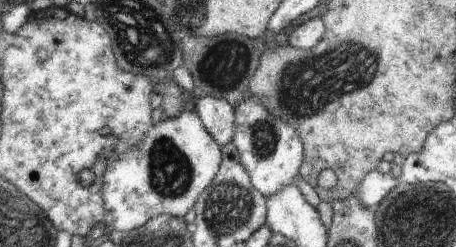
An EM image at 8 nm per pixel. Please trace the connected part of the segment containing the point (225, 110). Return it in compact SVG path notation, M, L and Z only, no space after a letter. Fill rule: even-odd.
M201 96L196 102L197 115L210 136L221 146L232 141L235 133L235 110L221 98Z

